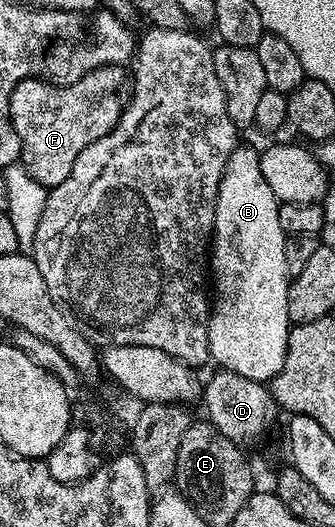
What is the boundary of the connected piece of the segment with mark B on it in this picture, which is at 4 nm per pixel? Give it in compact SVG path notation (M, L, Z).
M239 146L225 167L225 176L219 186L217 205L215 206L215 222L213 223L213 239L211 241L211 288L215 295L211 300L211 311L209 314L209 354L212 363L218 369L235 374L243 374L243 378L260 380L262 382L272 381L283 370L283 362L287 354L287 342L289 341L289 329L291 321L287 314L287 298L289 297L289 281L291 279L285 261L285 237L283 226L279 226L279 202L275 194L271 194L271 186L267 186L267 178L263 178L261 169L261 152L258 149Z

